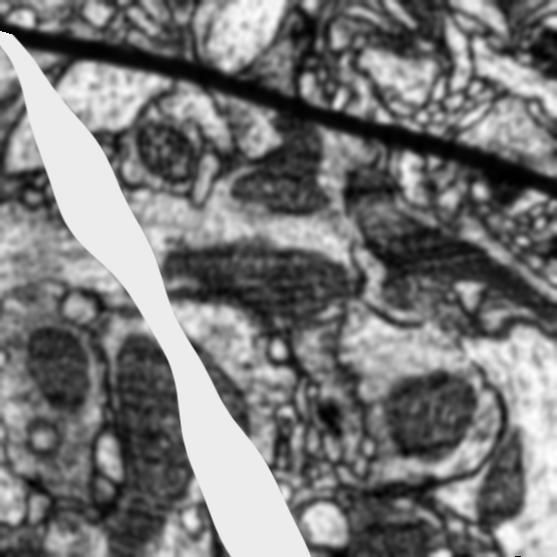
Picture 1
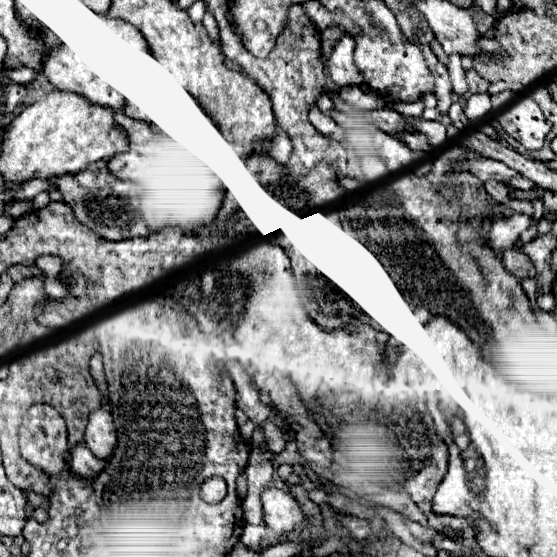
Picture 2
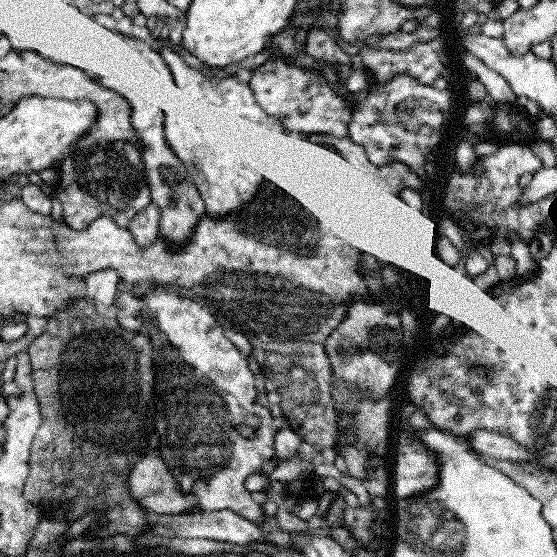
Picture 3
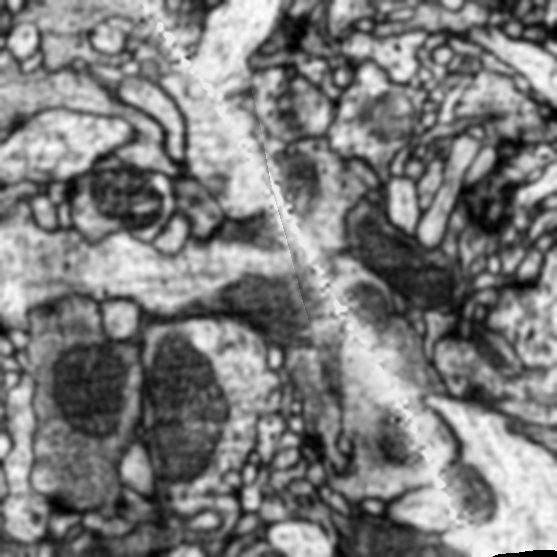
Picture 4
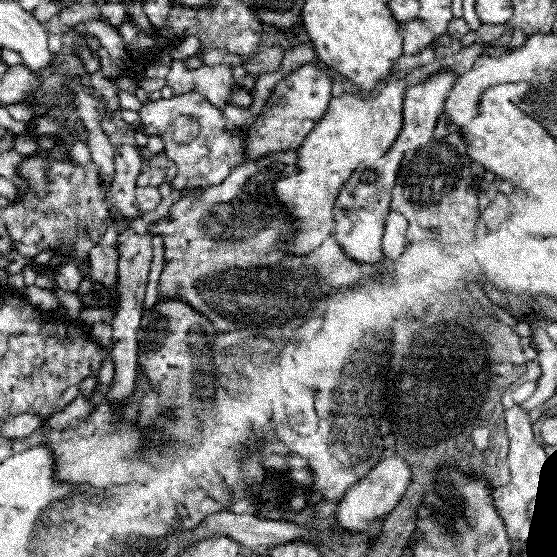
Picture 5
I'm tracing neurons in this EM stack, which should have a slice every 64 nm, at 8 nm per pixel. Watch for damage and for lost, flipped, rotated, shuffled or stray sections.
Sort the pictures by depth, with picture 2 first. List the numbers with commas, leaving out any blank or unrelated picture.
2, 1, 4, 3, 5

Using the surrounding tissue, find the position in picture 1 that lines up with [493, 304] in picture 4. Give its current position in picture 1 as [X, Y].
[531, 264]

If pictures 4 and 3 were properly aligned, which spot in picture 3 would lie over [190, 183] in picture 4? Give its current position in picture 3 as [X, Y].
[167, 159]

